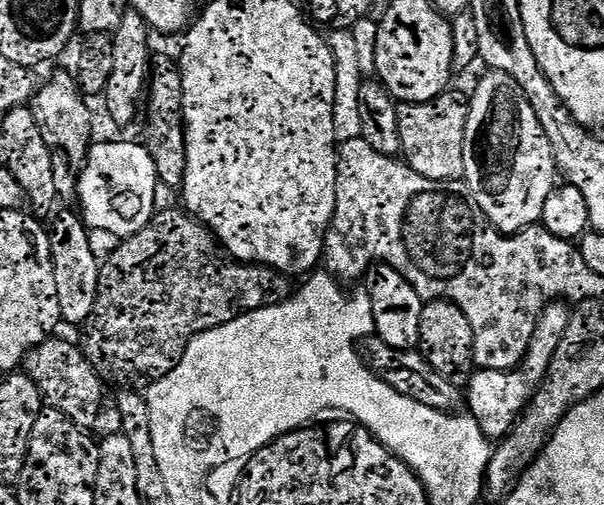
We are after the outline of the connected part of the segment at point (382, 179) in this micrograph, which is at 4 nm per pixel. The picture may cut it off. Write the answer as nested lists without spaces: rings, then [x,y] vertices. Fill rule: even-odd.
[[[360,135],[342,142],[337,149],[334,219],[328,226],[322,264],[329,261],[389,261],[392,270],[408,268],[407,242],[403,240],[405,200],[430,192],[431,183],[403,161],[381,154]],[[396,193],[403,198],[402,203]]]

